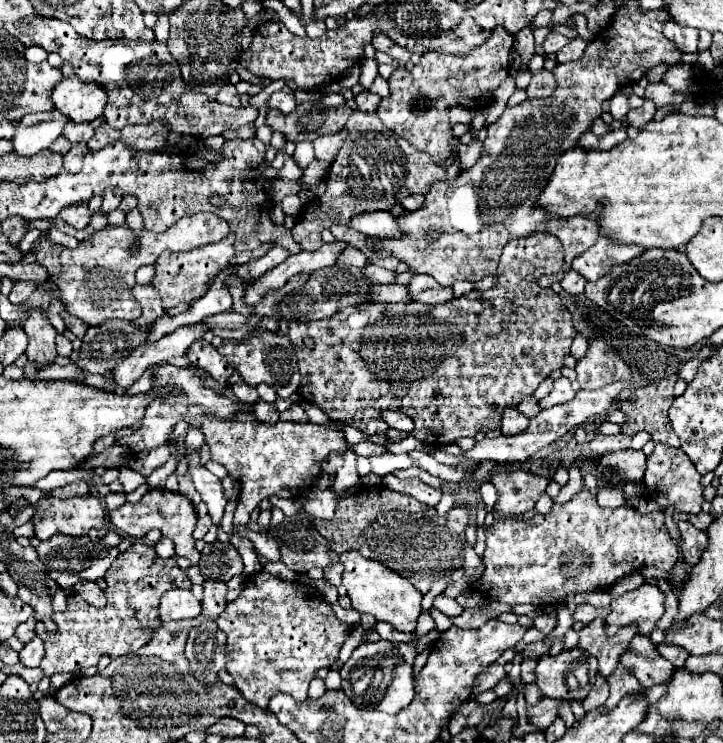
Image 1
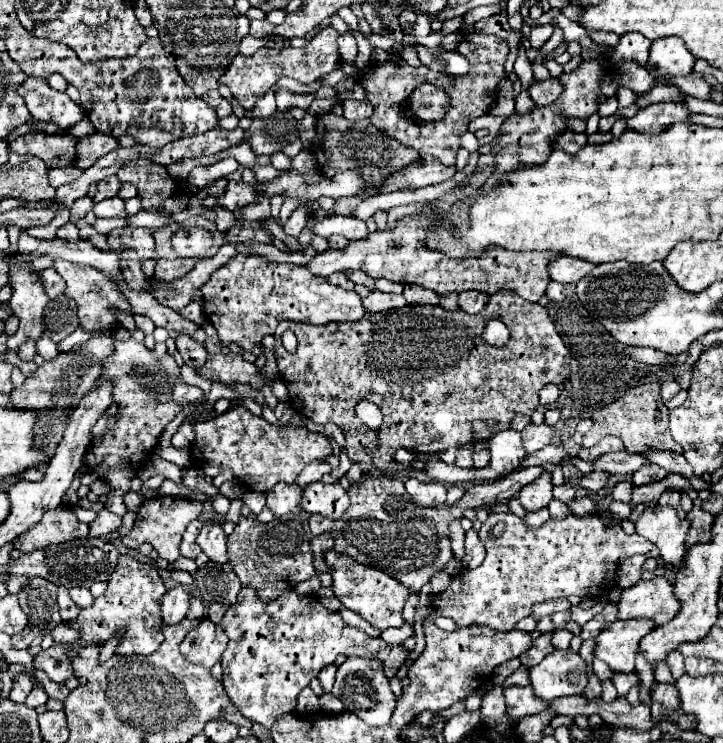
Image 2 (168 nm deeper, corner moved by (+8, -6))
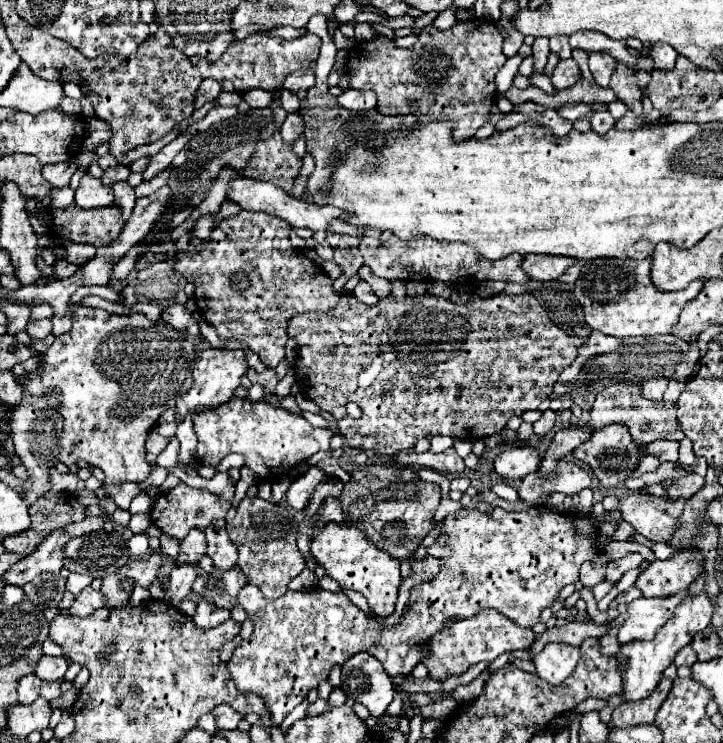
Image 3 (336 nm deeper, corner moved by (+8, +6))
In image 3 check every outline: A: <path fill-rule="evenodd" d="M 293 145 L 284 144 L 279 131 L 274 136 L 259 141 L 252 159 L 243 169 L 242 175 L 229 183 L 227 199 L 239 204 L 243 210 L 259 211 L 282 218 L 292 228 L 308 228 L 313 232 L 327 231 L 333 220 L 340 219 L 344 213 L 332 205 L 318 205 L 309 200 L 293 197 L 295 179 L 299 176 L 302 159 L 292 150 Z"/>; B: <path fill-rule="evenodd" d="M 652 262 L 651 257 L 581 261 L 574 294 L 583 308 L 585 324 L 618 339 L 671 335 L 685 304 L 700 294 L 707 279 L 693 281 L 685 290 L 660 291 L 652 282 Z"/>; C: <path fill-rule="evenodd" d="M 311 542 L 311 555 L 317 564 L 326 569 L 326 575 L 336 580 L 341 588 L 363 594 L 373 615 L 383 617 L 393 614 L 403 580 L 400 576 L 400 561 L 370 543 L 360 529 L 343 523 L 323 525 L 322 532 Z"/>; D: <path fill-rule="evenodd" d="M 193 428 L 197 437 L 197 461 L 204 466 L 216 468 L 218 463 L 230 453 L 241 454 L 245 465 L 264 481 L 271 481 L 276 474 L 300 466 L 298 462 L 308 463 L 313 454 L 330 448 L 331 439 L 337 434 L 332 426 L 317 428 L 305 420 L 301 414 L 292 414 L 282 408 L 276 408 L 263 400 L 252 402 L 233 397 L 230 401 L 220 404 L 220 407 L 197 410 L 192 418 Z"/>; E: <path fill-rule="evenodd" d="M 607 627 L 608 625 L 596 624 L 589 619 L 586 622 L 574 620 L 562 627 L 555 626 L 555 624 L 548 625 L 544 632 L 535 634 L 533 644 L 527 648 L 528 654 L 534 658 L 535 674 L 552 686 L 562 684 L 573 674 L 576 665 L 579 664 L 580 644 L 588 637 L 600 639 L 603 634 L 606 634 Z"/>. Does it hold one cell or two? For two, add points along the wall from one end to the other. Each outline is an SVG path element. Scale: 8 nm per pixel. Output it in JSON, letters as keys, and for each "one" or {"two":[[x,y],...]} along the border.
{"A":{"two":[[242,174],[256,179],[271,181],[284,192],[292,195]]},"B":"one","C":"one","D":"one","E":{"two":[[578,647],[560,641],[548,642],[534,658]]}}

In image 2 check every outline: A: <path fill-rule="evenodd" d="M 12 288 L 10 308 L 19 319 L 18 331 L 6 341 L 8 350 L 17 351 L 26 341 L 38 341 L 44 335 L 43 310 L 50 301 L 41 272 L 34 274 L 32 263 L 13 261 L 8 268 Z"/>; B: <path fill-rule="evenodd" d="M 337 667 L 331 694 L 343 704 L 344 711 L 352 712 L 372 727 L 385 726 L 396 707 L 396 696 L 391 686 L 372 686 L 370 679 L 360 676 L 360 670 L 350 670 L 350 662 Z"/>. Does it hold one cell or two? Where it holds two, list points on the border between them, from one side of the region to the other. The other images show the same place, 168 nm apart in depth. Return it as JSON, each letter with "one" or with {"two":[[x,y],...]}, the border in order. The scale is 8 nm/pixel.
{"A":"one","B":"one"}

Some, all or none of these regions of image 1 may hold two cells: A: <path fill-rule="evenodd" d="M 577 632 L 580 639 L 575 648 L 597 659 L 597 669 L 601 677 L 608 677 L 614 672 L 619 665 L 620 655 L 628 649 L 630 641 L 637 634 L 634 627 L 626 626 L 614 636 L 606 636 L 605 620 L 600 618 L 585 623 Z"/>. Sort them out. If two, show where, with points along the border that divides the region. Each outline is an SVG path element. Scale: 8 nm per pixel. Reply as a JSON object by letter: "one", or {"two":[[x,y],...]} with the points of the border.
{"A":"one"}

